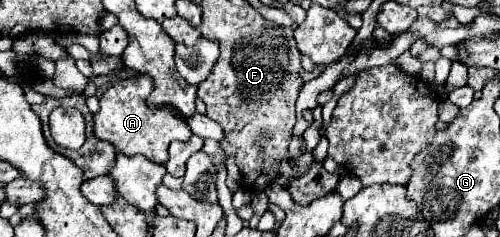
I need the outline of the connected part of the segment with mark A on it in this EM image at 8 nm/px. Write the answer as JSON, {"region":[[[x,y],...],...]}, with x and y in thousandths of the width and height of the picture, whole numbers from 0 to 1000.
{"region":[[[296,312],[264,321],[228,346],[200,414],[200,473],[188,489],[188,565],[220,599],[236,641],[256,658],[284,650],[304,684],[328,692],[336,675],[336,616],[344,591],[376,591],[384,574],[372,506],[360,506],[344,456],[296,456],[292,414],[304,388],[304,329]]]}

